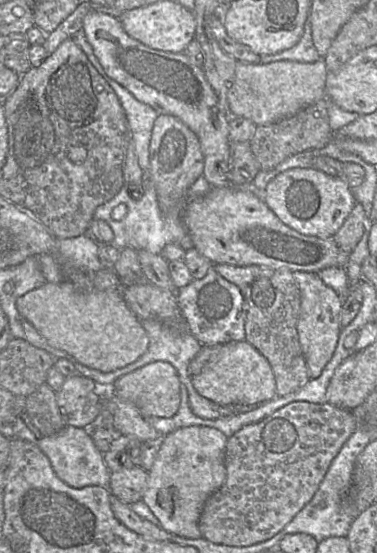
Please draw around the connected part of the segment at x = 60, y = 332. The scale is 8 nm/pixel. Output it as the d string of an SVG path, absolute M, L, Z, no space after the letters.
M70 281L45 283L16 300L20 315L46 342L71 355L80 364L100 372L125 367L146 351L149 338L142 322L117 290L81 291Z

